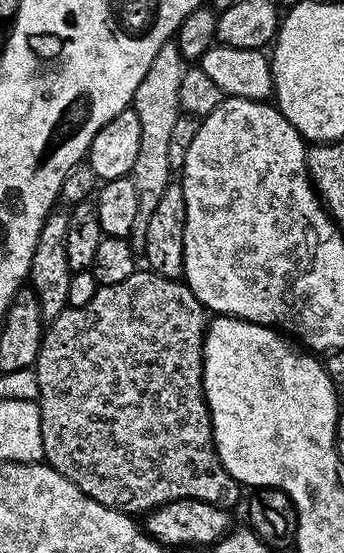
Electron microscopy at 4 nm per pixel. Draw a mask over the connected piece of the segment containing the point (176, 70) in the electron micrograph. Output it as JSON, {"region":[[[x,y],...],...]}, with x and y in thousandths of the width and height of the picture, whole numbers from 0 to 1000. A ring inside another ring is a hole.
{"region":[[[500,74],[477,78],[471,89],[459,89],[459,103],[448,103],[436,125],[424,125],[424,139],[413,139],[413,154],[401,154],[378,188],[381,199],[401,204],[401,221],[413,226],[413,257],[378,318],[401,340],[401,394],[390,400],[378,427],[384,445],[398,450],[416,450],[424,443],[424,407],[506,316],[494,298],[494,246],[506,219],[517,219],[529,206],[523,163],[538,127],[535,99],[520,83]]]}

